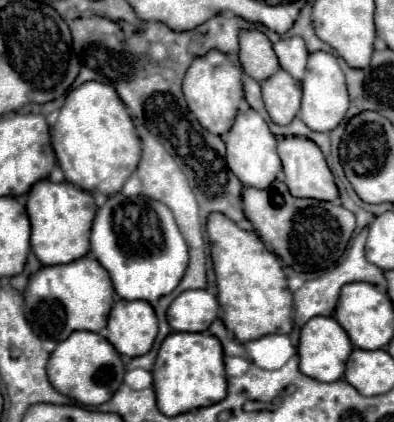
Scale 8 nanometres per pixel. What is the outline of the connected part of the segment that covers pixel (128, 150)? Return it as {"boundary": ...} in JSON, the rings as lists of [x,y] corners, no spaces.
{"boundary":[[[84,82],[82,86],[68,92],[66,102],[60,108],[58,120],[52,128],[52,146],[56,152],[58,164],[64,172],[64,178],[86,192],[100,190],[104,194],[116,194],[122,188],[124,180],[136,170],[140,160],[140,138],[134,130],[132,118],[126,112],[126,106],[122,104],[112,84],[102,84],[102,82]]]}

